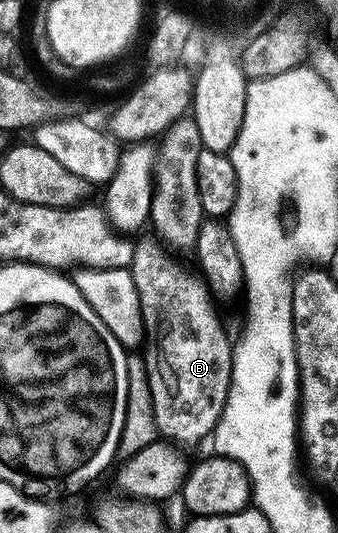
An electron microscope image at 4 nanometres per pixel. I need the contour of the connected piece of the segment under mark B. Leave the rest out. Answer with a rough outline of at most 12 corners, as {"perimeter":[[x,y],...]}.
{"perimeter":[[155,240],[129,269],[175,379],[160,437],[214,433],[233,344],[202,275]]}

